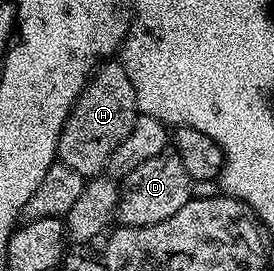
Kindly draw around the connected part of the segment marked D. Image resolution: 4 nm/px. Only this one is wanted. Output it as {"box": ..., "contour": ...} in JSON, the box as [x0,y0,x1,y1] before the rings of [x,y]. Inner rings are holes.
{"box":[115,151,194,227],"contour":[[[165,151],[146,159],[146,163],[134,167],[128,177],[123,178],[120,201],[116,205],[115,220],[121,226],[146,227],[170,219],[174,211],[182,211],[187,201],[194,196],[192,176],[182,167],[182,159],[174,151]]]}

